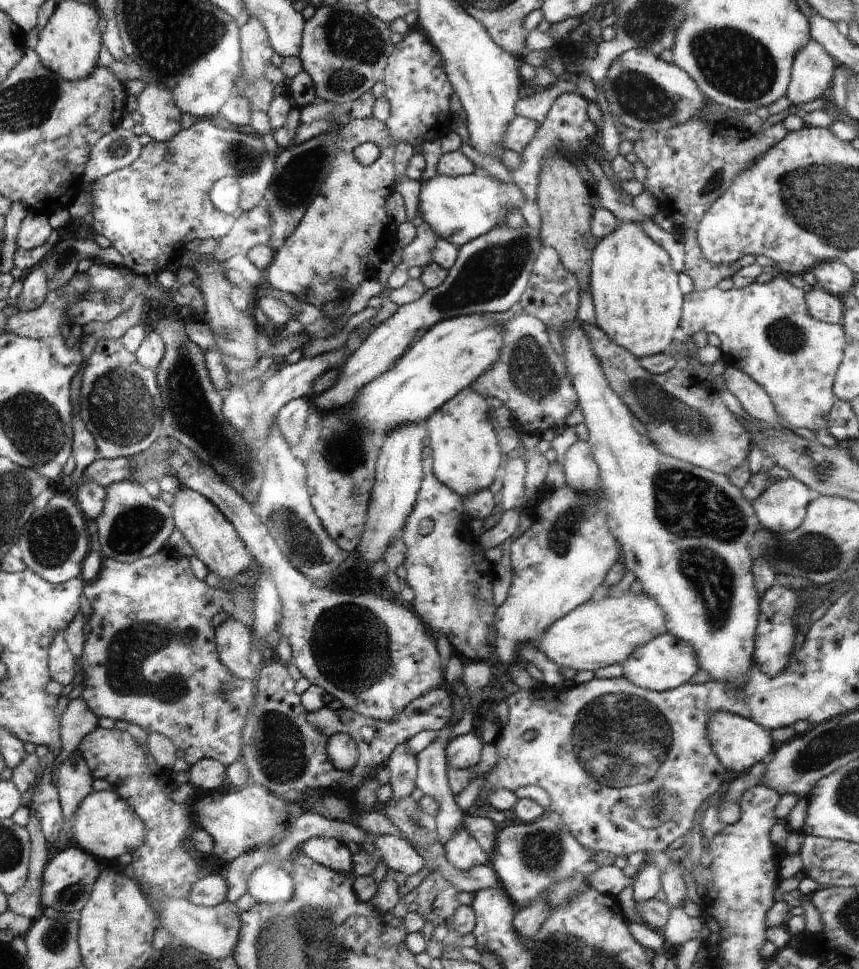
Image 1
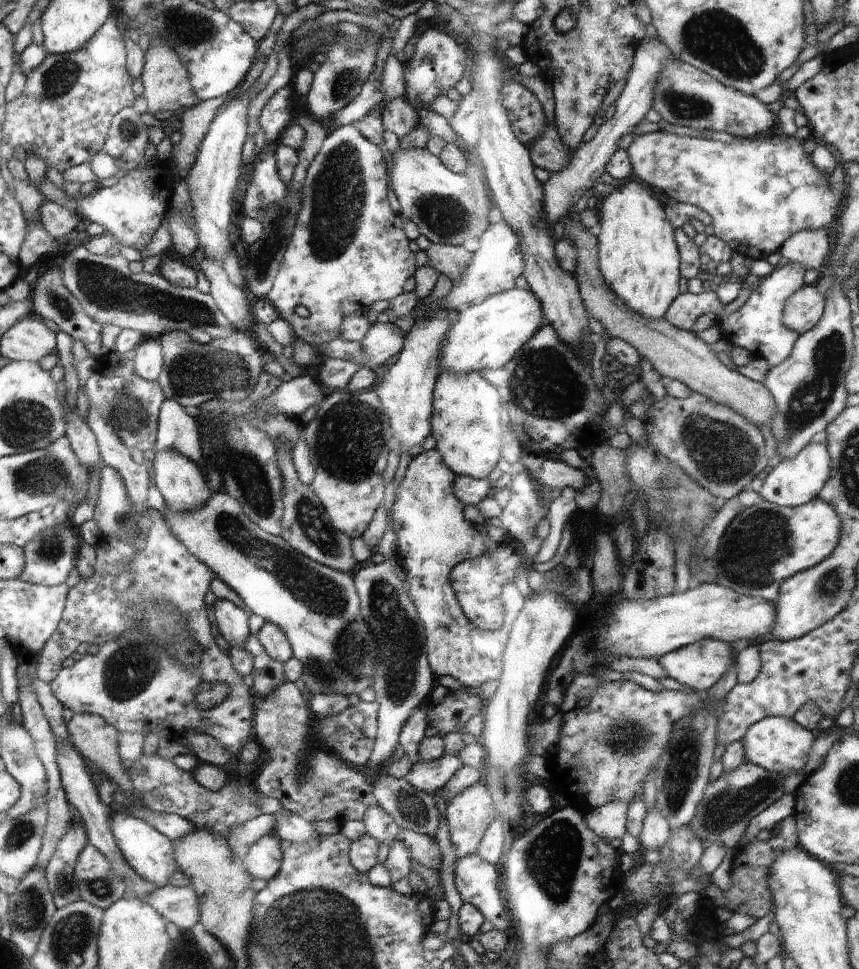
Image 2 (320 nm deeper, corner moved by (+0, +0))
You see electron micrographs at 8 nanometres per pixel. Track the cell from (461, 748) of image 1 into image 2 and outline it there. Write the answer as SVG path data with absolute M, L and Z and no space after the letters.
M444 753L438 760L418 760L411 765L405 779L416 789L434 795L444 790L446 783L463 765L459 754Z

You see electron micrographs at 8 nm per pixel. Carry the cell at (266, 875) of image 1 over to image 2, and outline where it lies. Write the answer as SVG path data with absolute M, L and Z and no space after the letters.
M274 832L258 837L243 858L243 864L252 878L270 880L282 864L281 840Z

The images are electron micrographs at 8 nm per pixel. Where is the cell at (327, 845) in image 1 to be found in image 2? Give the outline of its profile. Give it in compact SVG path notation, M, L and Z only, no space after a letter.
M284 809L282 812L277 811L274 816L274 833L280 840L287 840L291 843L303 843L312 839L319 841L322 836L314 832L313 823L309 823L296 813L287 812Z

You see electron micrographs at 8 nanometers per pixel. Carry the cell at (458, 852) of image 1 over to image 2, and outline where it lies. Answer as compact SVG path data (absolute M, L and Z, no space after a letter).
M481 781L449 801L445 812L458 859L477 852L485 830L497 818L491 792Z

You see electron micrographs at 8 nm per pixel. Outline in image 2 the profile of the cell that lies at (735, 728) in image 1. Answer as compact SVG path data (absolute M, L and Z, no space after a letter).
M766 717L748 728L742 742L745 744L746 760L767 771L788 776L798 770L802 771L807 765L808 755L816 737L817 732L807 729L793 718Z

